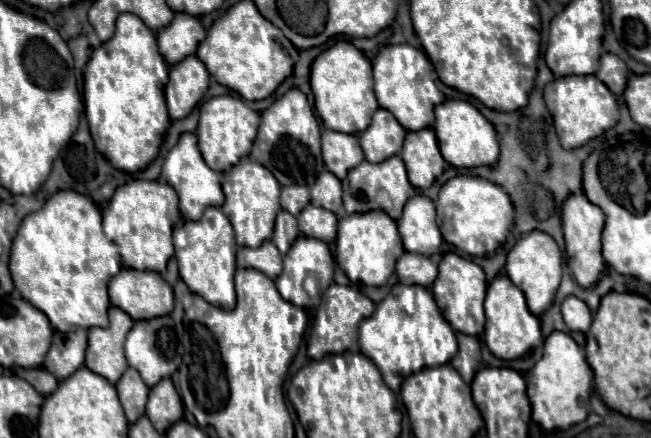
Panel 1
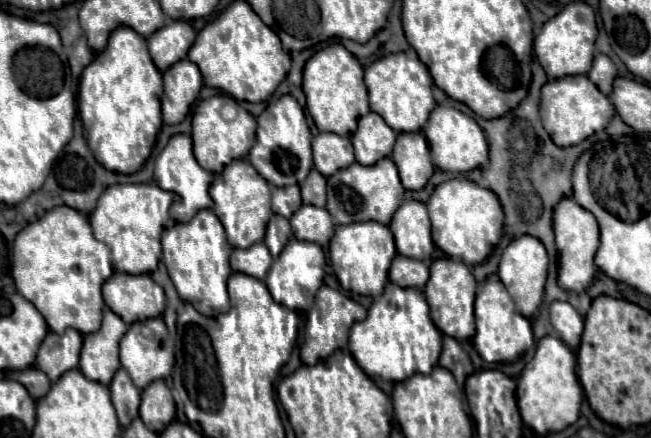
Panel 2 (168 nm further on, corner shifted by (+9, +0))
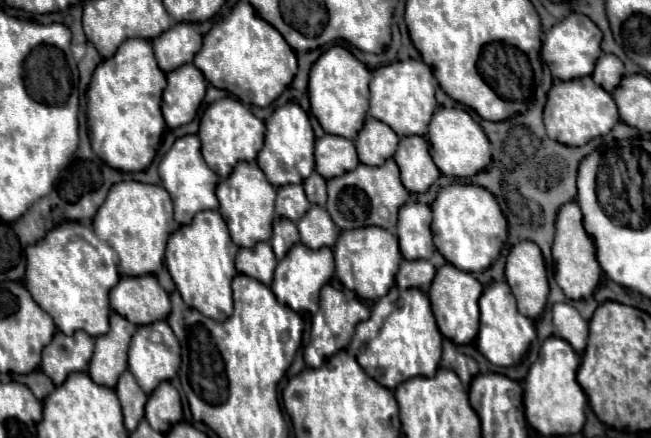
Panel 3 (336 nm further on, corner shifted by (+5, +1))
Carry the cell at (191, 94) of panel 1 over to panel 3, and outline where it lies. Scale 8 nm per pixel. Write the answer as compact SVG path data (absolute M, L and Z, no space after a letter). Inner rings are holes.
M192 63L174 69L168 75L168 87L162 95L162 113L166 125L176 129L190 123L206 93L206 79Z

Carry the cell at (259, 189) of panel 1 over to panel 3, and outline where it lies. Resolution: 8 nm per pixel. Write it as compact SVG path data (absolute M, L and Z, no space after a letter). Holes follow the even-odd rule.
M238 163L230 177L220 181L216 195L220 201L220 215L226 219L232 241L238 247L254 247L256 243L270 239L276 189L268 183L266 175L256 163Z

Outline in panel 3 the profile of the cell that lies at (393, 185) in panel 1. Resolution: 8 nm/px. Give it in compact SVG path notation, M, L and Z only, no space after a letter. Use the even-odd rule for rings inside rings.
M388 159L384 165L378 167L358 165L354 171L330 179L326 209L330 211L330 217L342 231L370 227L370 225L378 225L378 227L386 227L388 231L394 231L398 209L408 201L408 197L410 193L406 191L406 187L402 187L398 165L394 163L394 159Z

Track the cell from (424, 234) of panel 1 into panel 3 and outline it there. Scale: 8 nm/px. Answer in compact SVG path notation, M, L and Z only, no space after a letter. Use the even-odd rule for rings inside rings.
M406 203L398 215L398 241L404 259L430 259L434 253L432 243L432 211L422 203Z

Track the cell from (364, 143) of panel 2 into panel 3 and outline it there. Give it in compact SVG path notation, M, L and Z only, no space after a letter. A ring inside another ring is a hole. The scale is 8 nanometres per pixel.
M366 119L362 131L356 137L358 159L364 165L382 165L394 155L398 147L398 135L382 121Z

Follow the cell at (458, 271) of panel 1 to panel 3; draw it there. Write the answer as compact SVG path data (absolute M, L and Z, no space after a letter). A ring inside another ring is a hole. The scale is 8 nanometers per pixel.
M446 263L436 271L434 283L428 291L430 305L438 323L438 329L446 339L450 339L454 345L468 345L476 339L478 333L478 299L482 295L482 285L472 273L460 271L454 265Z

